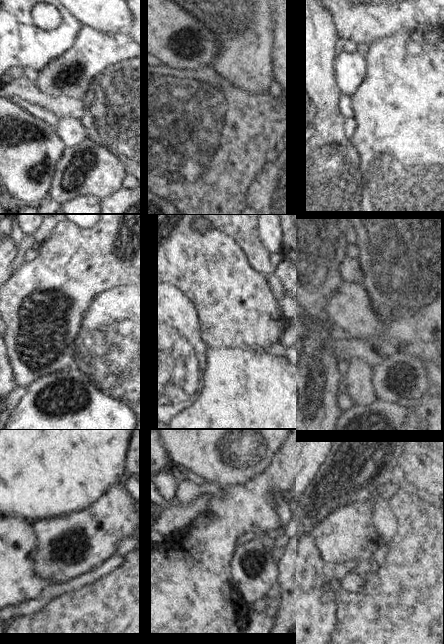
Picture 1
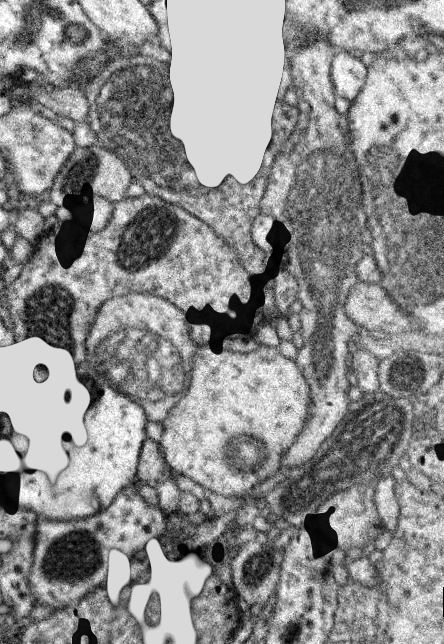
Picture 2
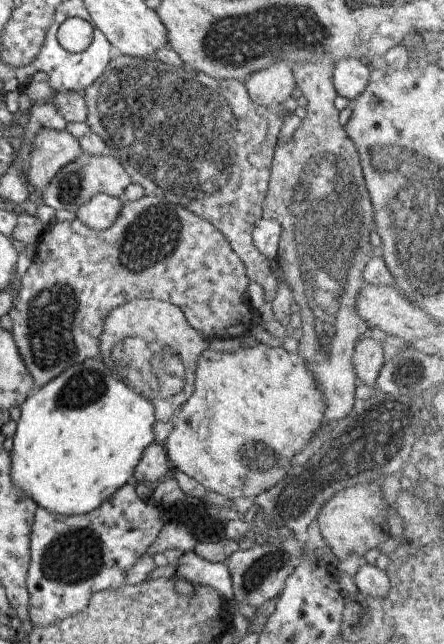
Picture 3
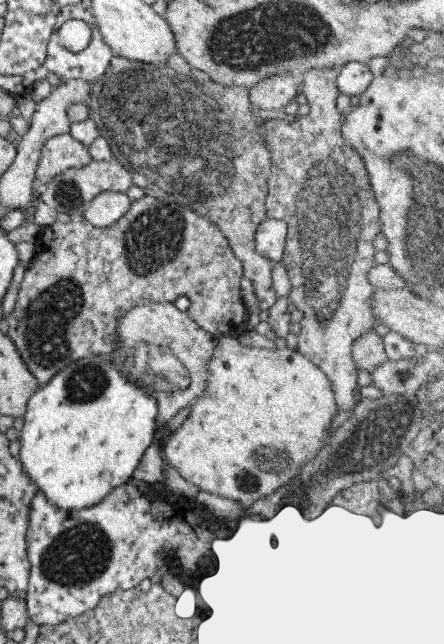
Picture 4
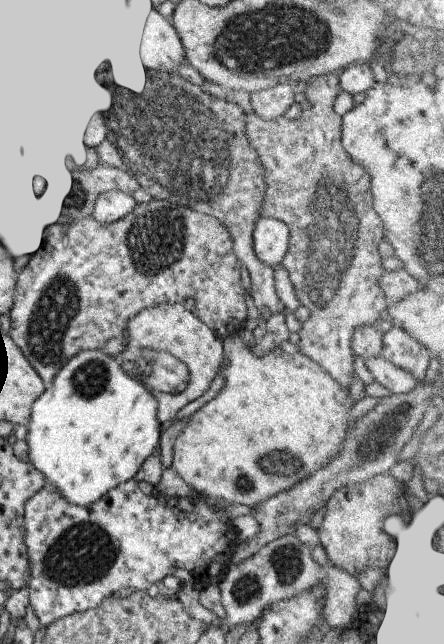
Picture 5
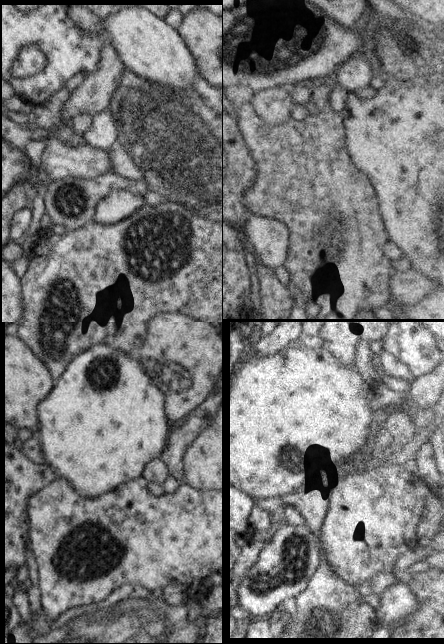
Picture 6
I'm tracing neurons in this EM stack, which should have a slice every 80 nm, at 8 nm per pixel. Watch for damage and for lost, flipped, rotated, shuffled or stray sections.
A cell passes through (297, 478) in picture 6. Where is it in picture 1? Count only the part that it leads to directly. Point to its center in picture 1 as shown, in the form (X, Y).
(246, 417)

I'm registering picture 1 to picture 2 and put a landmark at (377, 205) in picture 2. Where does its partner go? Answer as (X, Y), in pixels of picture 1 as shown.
(381, 198)

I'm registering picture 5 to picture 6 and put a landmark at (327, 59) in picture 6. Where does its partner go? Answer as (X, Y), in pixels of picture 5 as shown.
(327, 62)

